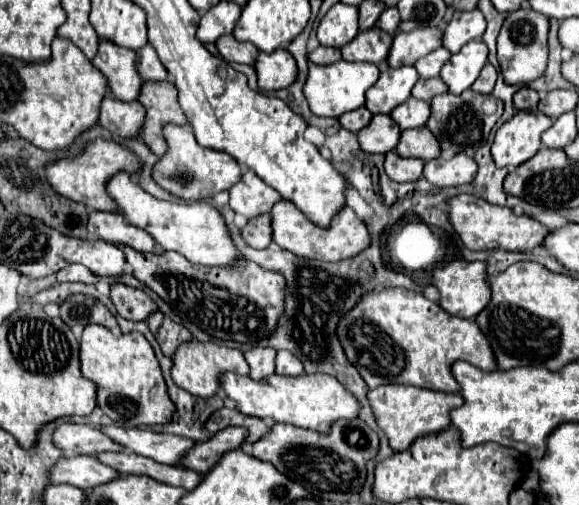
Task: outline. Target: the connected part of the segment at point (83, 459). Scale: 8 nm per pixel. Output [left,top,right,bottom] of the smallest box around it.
[48,455,118,489]

